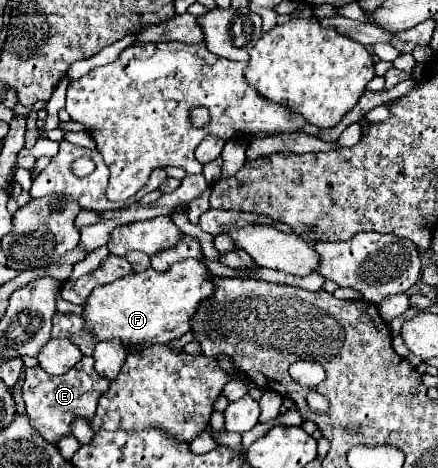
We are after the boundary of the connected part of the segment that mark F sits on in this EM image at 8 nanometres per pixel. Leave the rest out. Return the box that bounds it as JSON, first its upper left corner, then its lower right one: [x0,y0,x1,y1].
[83,260,213,348]

